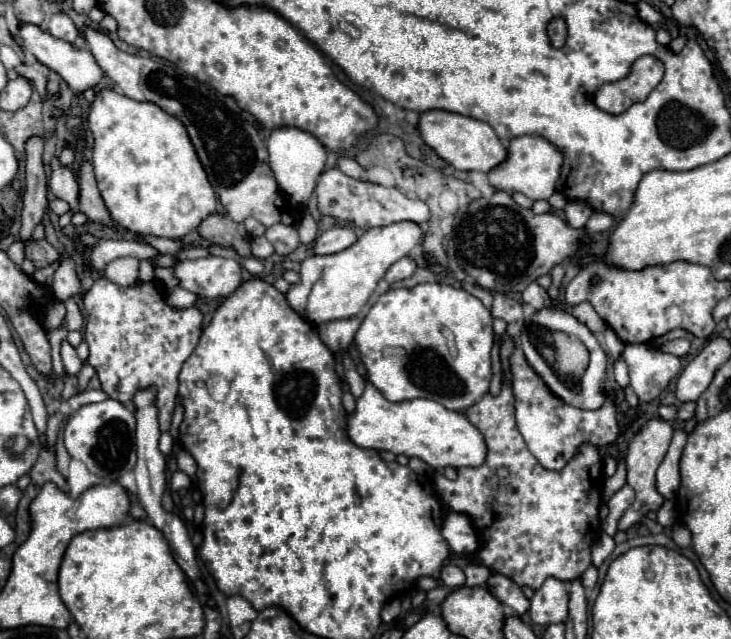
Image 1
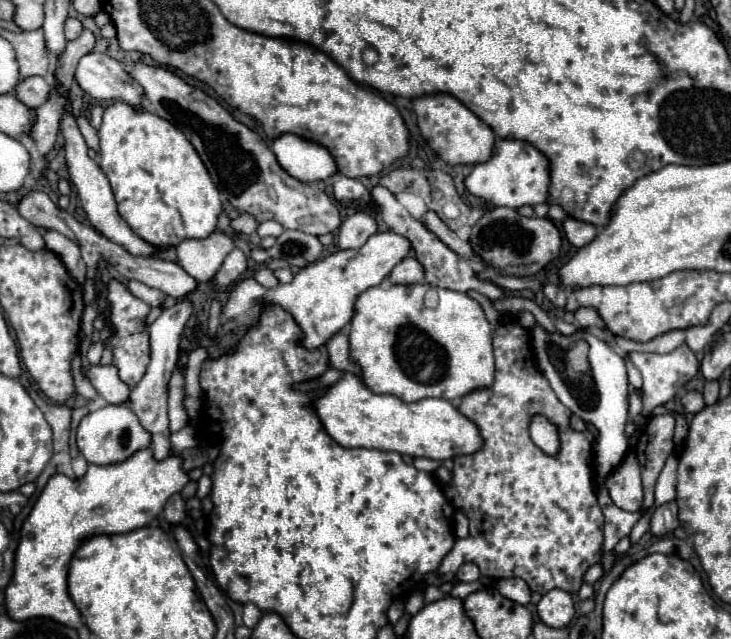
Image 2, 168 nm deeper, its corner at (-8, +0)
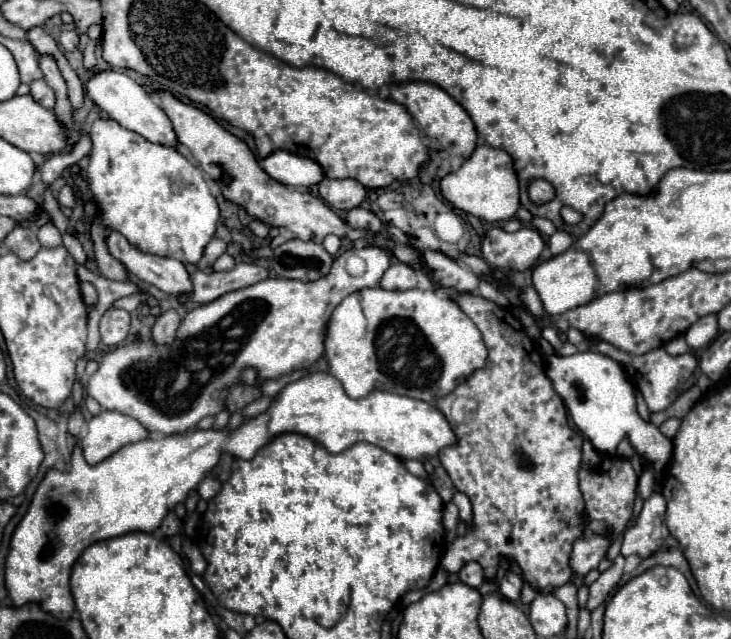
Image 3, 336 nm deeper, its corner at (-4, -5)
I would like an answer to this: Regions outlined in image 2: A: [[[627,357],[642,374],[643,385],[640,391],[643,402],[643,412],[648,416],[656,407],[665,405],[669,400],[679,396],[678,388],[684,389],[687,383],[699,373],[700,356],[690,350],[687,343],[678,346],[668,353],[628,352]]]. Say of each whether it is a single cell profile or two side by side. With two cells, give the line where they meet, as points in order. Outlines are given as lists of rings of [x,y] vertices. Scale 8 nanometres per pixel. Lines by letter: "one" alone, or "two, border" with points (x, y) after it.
A: one

